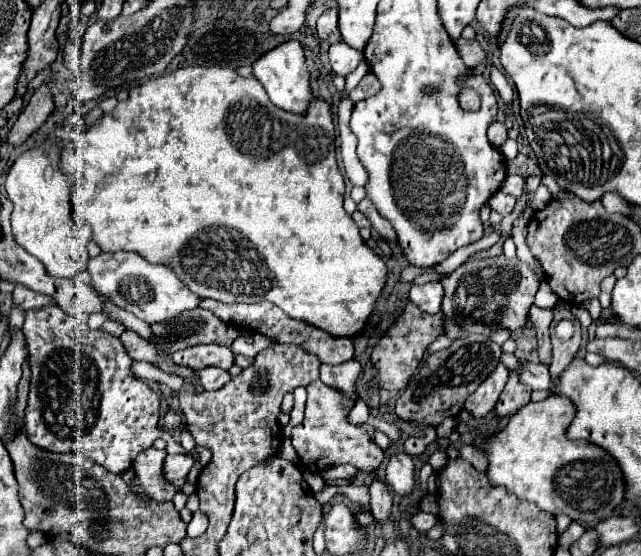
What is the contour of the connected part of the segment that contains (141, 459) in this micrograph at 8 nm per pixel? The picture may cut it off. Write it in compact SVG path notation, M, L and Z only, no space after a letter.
M149 448L143 454L139 454L133 462L135 468L135 476L137 476L137 484L141 486L141 490L151 496L157 502L163 500L171 500L173 494L182 486L177 484L169 484L163 478L163 462L165 462L167 452L165 450L155 450Z

